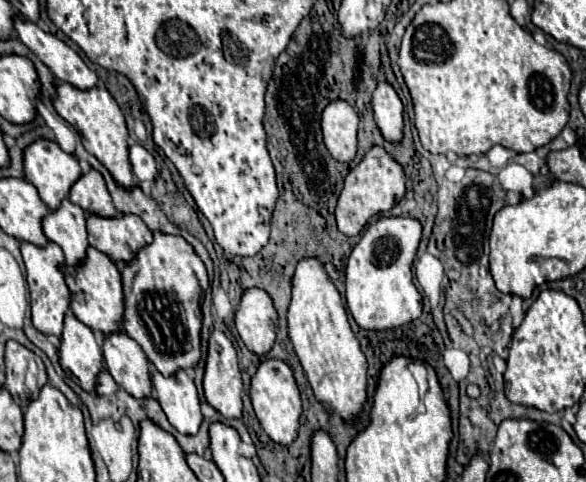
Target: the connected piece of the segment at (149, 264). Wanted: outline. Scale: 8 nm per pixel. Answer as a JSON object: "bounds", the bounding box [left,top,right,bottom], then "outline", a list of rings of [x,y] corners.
{"bounds":[121,231,203,377],"outline":[[[153,231],[153,241],[129,263],[121,263],[121,281],[125,295],[123,329],[133,337],[155,369],[169,377],[177,369],[195,367],[201,357],[199,331],[201,331],[201,285],[195,265],[203,265],[189,241],[181,235],[167,235]]]}

